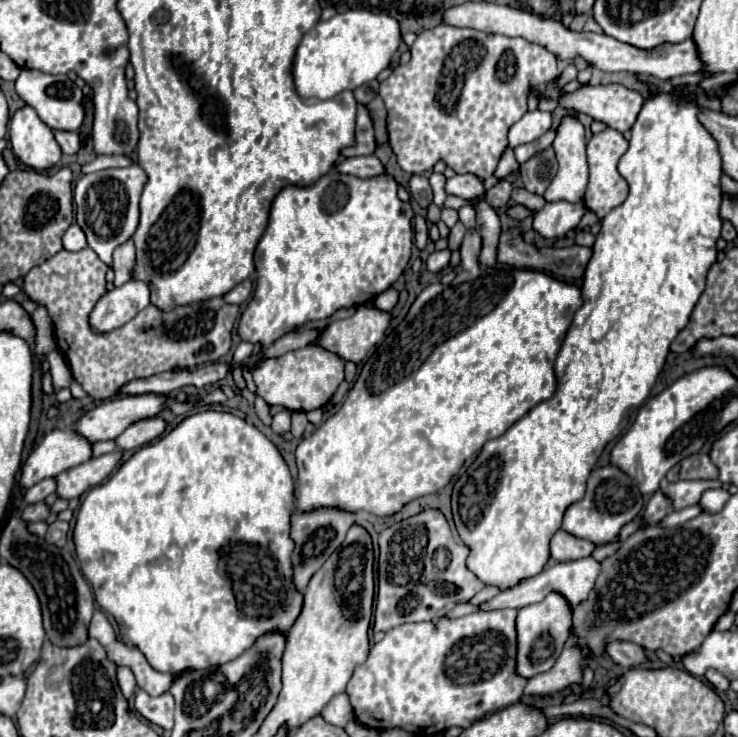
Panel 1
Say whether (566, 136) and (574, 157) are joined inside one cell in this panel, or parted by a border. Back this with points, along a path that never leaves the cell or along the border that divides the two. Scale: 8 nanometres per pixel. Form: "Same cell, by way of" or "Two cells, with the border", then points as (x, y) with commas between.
Same cell, by way of (577, 155)

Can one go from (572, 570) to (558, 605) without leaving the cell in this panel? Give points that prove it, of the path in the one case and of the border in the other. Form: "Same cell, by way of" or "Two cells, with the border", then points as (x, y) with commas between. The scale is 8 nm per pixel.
Two cells, with the border (518, 610), (521, 607), (539, 603), (539, 601), (542, 601), (553, 591), (561, 593), (563, 597), (566, 597), (572, 608)

